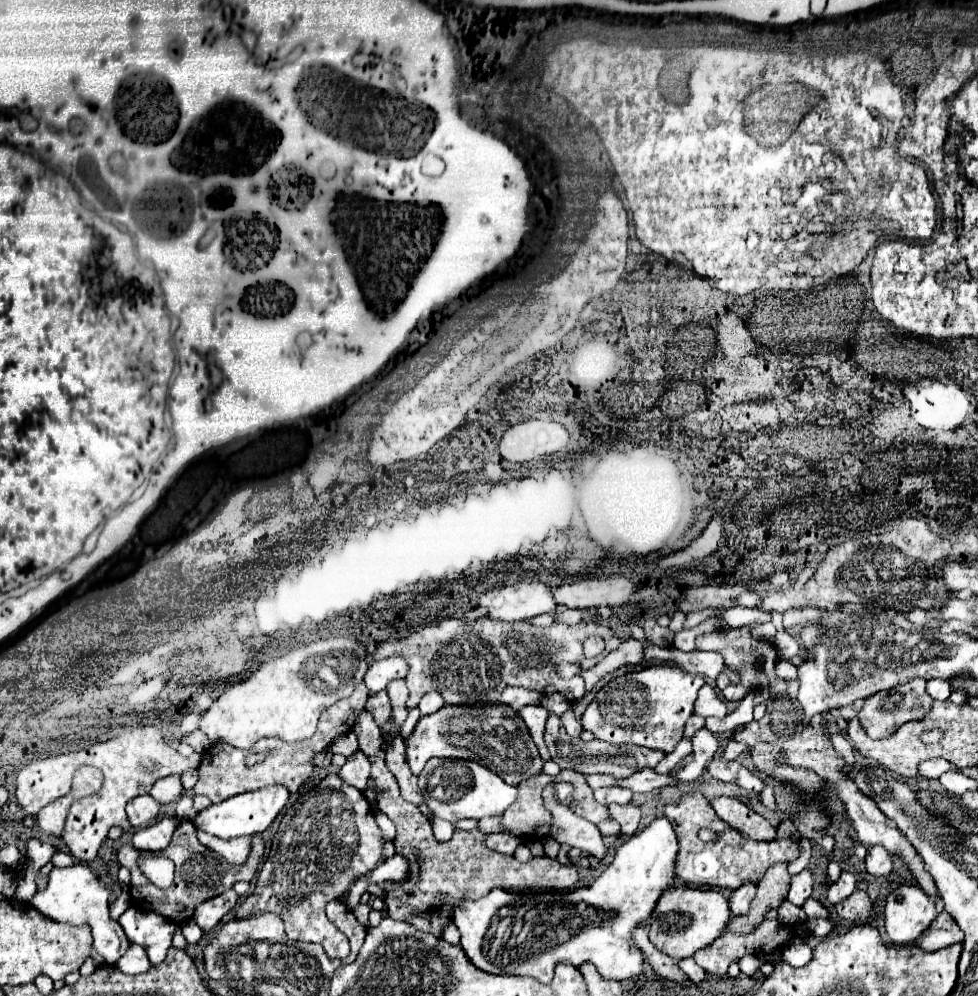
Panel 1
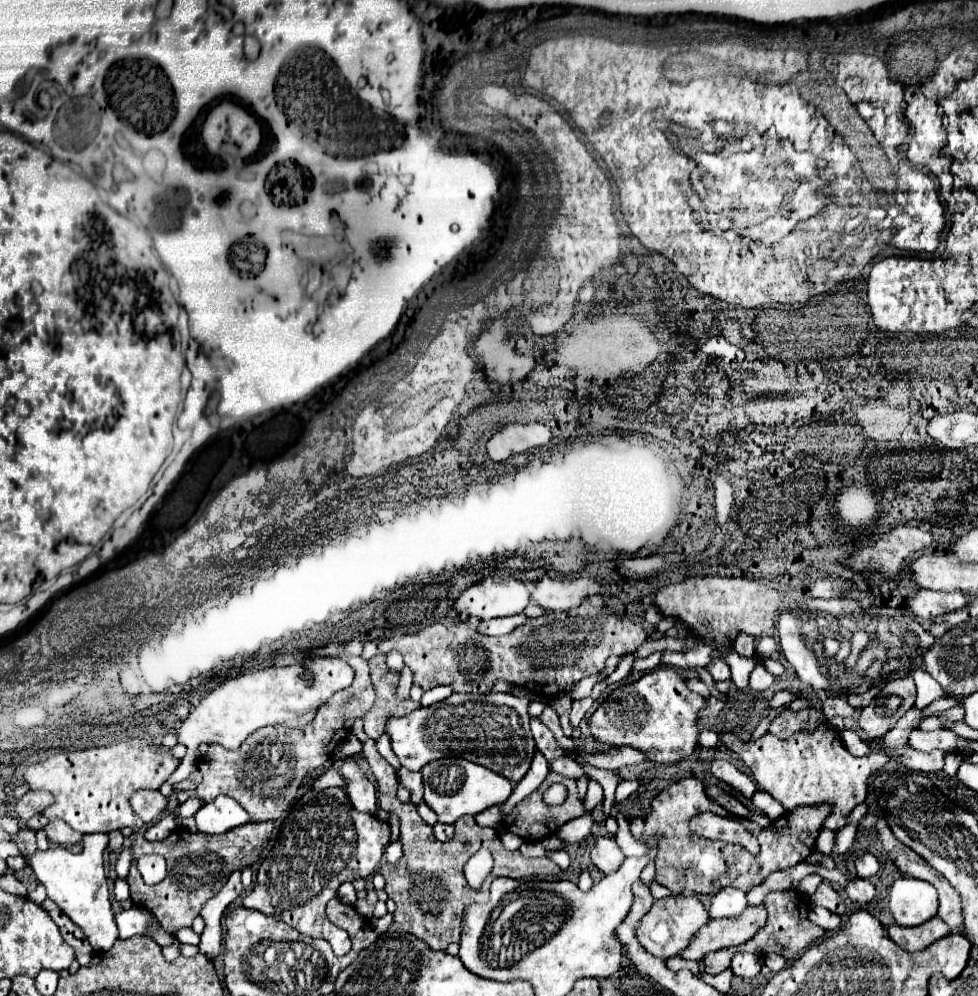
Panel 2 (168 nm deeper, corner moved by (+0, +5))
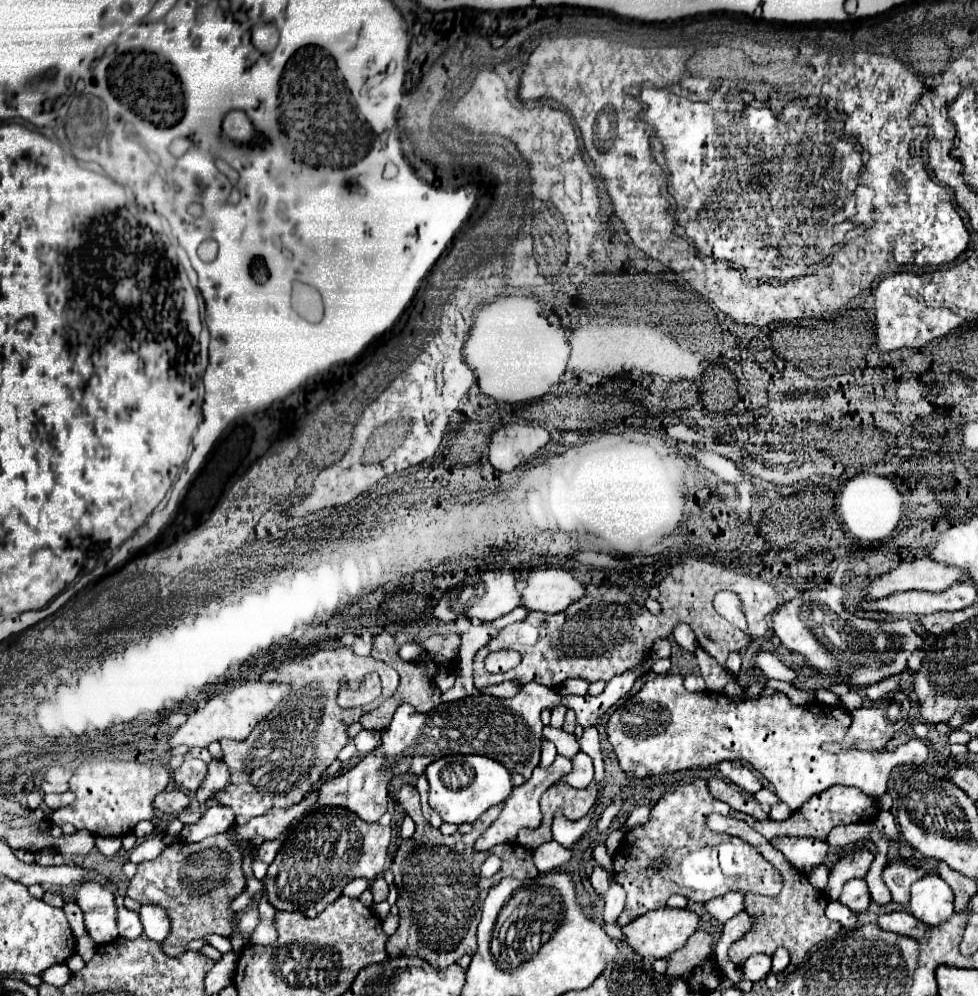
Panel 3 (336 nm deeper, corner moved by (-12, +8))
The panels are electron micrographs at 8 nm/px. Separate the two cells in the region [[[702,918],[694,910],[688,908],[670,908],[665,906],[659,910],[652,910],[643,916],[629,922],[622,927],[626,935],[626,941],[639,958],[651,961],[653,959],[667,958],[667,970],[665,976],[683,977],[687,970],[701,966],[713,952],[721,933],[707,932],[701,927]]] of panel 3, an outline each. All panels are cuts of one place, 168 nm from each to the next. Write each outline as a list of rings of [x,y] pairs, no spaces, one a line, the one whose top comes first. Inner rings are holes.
[[[665,906],[659,910],[652,910],[643,916],[629,922],[627,926],[622,927],[626,935],[626,941],[639,958],[651,961],[653,959],[664,959],[670,957],[670,954],[686,946],[688,938],[701,929],[702,918],[694,910],[688,908],[670,908]]]
[[[698,929],[688,938],[684,948],[670,954],[665,976],[668,978],[683,977],[687,970],[701,966],[707,958],[713,957],[714,948],[719,938],[721,938],[721,933],[712,934],[712,931]]]

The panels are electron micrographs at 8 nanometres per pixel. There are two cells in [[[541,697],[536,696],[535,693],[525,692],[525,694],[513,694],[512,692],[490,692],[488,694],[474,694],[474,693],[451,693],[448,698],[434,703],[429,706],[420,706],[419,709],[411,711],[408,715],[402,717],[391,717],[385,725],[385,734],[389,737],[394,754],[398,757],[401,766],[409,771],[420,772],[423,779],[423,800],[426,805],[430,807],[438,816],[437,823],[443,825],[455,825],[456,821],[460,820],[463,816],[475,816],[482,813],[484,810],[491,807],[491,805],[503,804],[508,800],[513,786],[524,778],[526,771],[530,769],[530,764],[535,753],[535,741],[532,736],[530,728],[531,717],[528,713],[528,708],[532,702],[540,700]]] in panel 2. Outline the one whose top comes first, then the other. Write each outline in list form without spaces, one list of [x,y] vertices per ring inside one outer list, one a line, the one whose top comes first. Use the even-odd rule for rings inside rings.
[[[527,691],[525,692],[525,694],[521,695],[513,694],[512,692],[490,692],[485,695],[453,692],[448,696],[448,698],[444,699],[443,701],[440,701],[439,703],[434,703],[433,705],[429,706],[420,706],[419,709],[411,711],[411,713],[408,713],[408,715],[404,715],[402,717],[388,718],[388,721],[385,725],[385,731],[383,732],[383,734],[389,737],[394,754],[398,757],[401,766],[403,766],[406,769],[409,769],[409,771],[419,772],[421,771],[422,767],[424,767],[424,765],[427,765],[427,763],[431,763],[436,760],[444,758],[461,758],[465,759],[466,761],[472,761],[472,763],[477,763],[480,766],[487,767],[488,769],[506,777],[506,779],[510,780],[515,785],[519,783],[519,781],[521,781],[522,778],[524,778],[524,775],[526,775],[526,771],[530,769],[530,764],[532,758],[534,757],[535,741],[530,728],[531,717],[528,713],[528,705],[540,699],[541,697],[536,696],[535,693]]]
[[[461,758],[427,763],[419,772],[423,779],[423,800],[438,816],[437,823],[443,825],[455,825],[463,816],[475,816],[491,805],[503,804],[509,799],[514,786],[499,773]]]

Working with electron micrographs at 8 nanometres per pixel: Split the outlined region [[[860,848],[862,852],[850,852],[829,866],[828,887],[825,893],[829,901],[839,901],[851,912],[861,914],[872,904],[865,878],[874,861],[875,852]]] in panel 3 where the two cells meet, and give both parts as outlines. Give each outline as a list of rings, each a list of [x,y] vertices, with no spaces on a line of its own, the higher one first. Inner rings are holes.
[[[860,848],[862,852],[850,852],[849,855],[842,856],[838,862],[829,866],[828,887],[825,893],[829,901],[838,901],[844,883],[852,879],[865,878],[874,861],[875,852],[870,848]]]
[[[857,878],[844,883],[838,901],[857,915],[865,912],[872,904],[866,881]]]

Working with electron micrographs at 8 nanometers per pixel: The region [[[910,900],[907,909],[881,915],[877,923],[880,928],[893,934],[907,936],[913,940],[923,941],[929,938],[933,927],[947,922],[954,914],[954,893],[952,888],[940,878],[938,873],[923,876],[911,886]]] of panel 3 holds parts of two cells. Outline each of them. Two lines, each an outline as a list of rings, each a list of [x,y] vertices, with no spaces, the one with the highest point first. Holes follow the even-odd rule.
[[[927,873],[914,882],[910,890],[907,910],[927,926],[939,926],[954,914],[953,890],[938,873]]]
[[[907,909],[881,915],[877,923],[880,928],[893,934],[907,936],[913,940],[923,941],[929,938],[932,926],[927,926],[924,922],[917,920]]]

